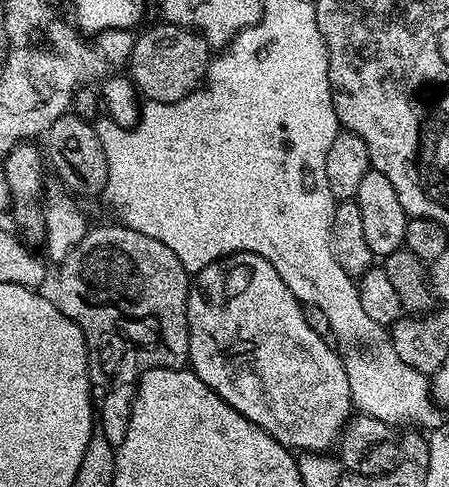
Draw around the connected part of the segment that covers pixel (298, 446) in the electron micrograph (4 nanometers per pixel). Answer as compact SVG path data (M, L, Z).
M246 250L238 254L229 254L226 258L220 258L207 264L207 268L192 275L187 296L187 324L189 325L188 365L193 373L199 376L199 380L203 380L203 384L207 384L207 388L211 388L223 400L227 400L227 404L231 404L231 408L235 408L238 416L251 420L251 424L263 428L272 441L283 444L294 452L325 452L328 451L325 449L332 442L334 445L340 439L341 430L354 413L353 397L351 388L347 384L347 372L342 355L336 354L325 343L326 339L322 334L314 332L309 327L302 303L298 302L291 292L291 288L287 288L287 284L283 284L283 276L279 276L279 272L275 272L275 268L271 268L271 264L267 260L263 260L263 256L252 254Z

